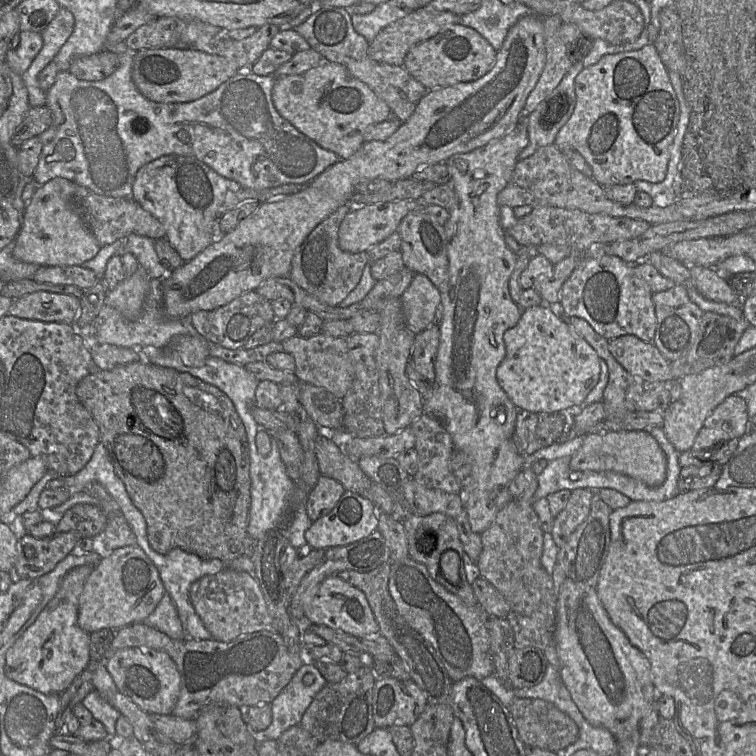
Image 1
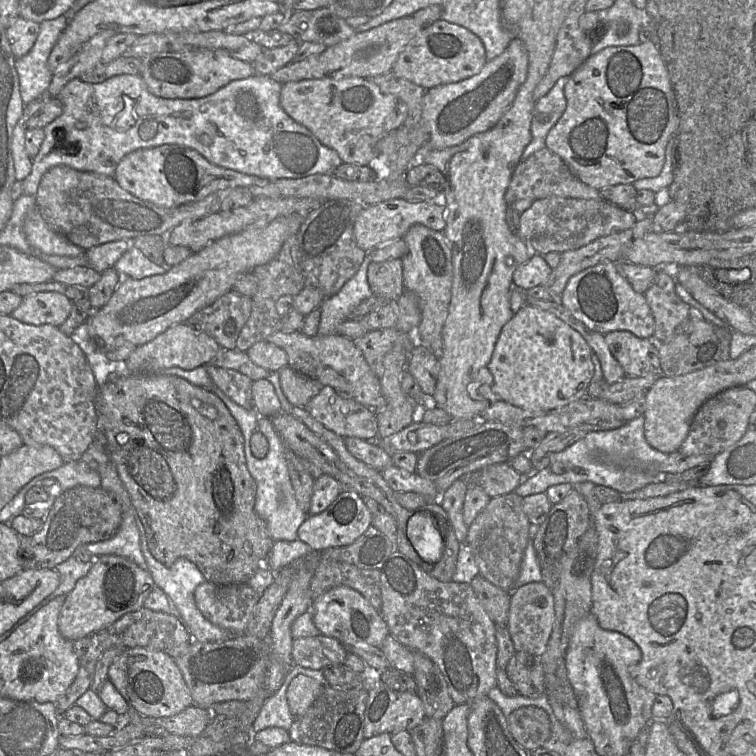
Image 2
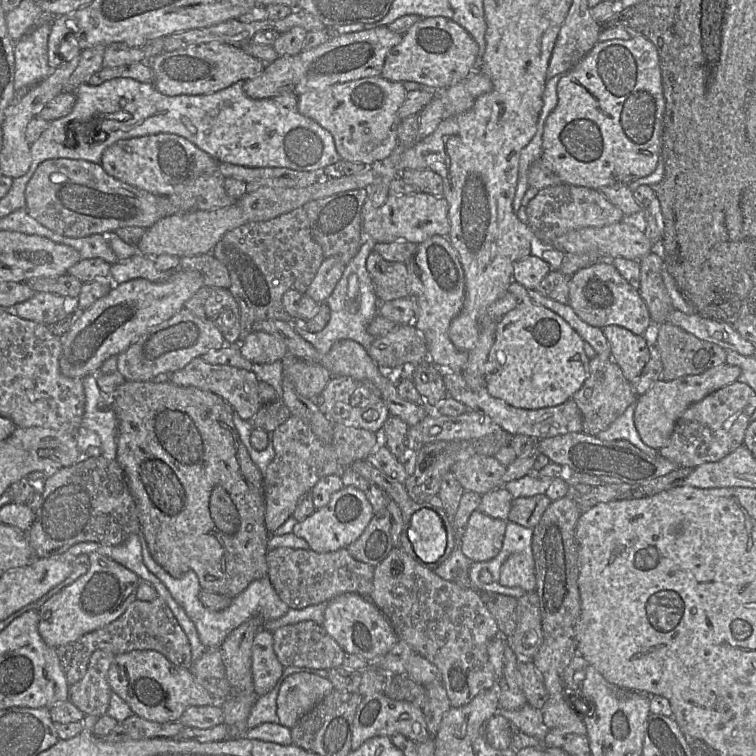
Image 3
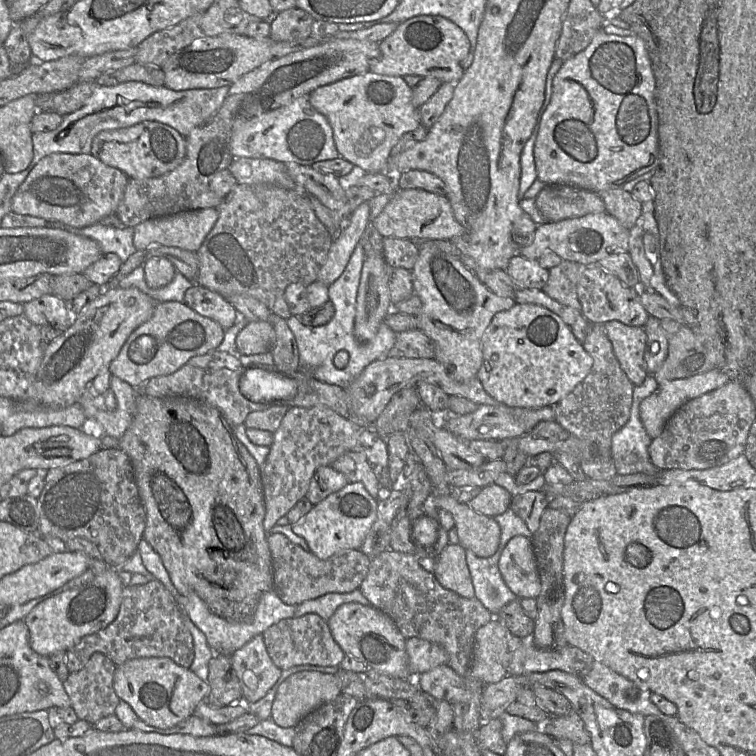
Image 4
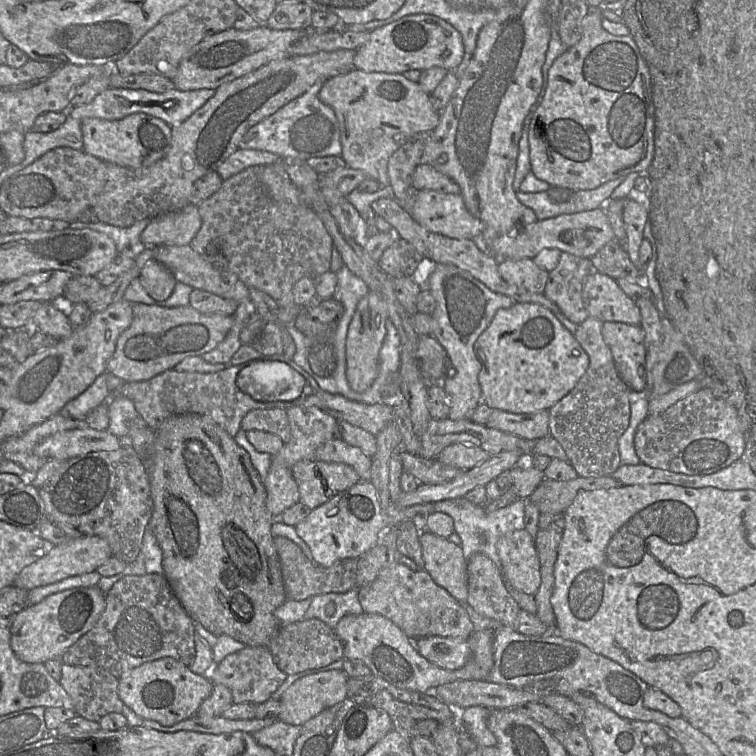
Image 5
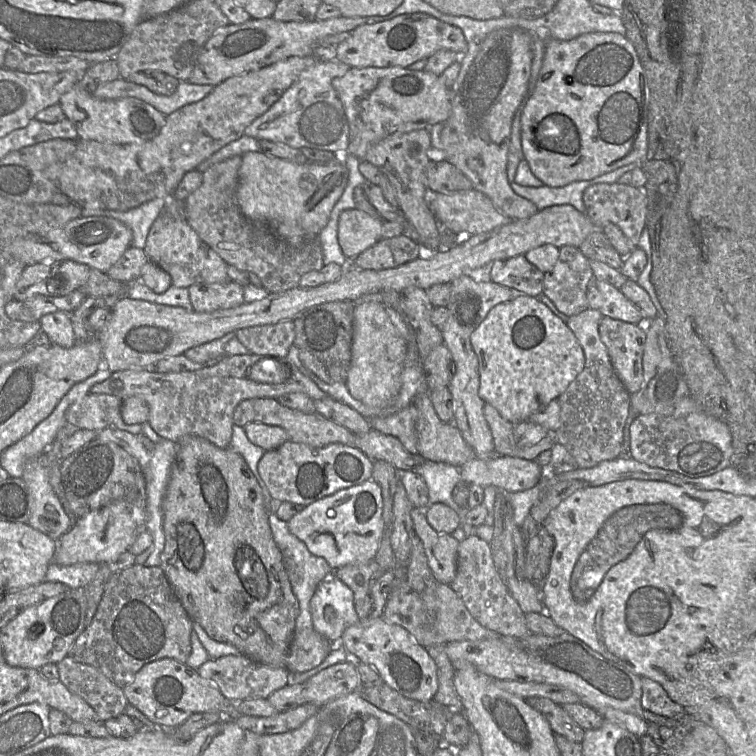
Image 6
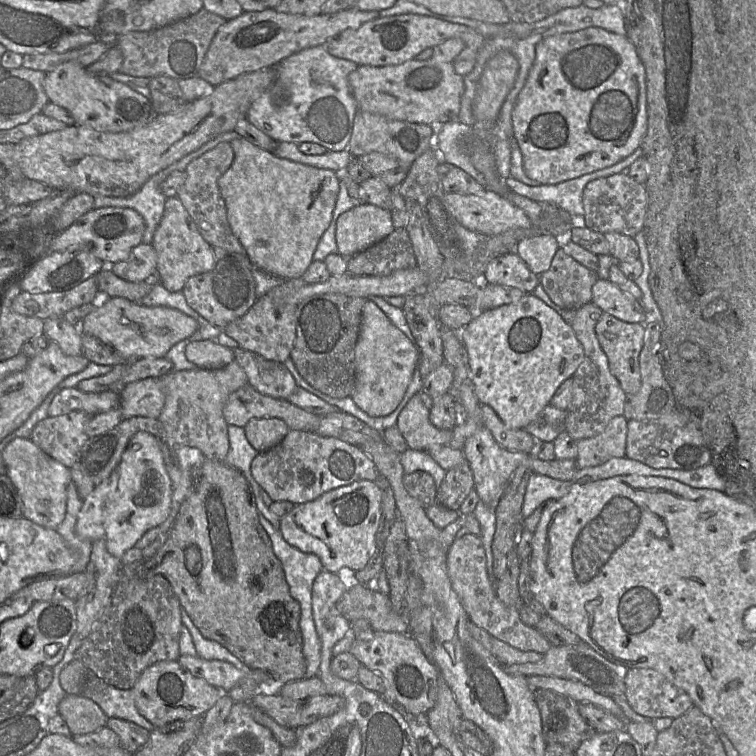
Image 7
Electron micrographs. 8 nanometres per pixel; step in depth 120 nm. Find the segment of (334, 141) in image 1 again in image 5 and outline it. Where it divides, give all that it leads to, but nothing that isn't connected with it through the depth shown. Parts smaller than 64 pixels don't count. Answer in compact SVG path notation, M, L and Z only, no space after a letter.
M353 69L326 80L318 97L336 115L346 166L364 171L382 187L390 186L387 166L391 155L415 134L434 131L442 113L434 109L430 94L403 74Z

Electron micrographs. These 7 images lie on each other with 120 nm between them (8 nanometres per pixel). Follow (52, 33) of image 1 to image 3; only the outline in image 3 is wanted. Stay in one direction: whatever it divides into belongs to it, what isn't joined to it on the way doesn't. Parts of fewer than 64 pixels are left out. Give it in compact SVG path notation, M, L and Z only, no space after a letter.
M45 23L14 44L14 88L26 91L45 79L52 71L48 65L48 38L51 23Z

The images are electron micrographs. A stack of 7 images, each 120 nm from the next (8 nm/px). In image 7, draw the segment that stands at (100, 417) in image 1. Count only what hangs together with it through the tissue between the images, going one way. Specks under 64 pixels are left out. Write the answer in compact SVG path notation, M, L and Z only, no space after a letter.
M207 458L193 473L192 490L181 504L167 540L151 559L139 562L139 566L134 571L139 579L148 579L158 574L164 576L171 584L182 609L187 612L204 638L220 643L249 668L262 670L277 682L285 684L304 678L307 670L299 624L300 604L290 594L282 564L274 554L271 540L259 522L259 514L260 512L256 507L253 491L245 476L239 470L227 465L225 462Z

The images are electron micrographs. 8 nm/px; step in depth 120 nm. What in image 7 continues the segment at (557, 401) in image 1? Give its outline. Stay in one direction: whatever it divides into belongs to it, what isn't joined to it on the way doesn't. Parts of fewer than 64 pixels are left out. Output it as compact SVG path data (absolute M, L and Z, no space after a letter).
M525 294L519 301L512 304L475 313L473 319L459 332L459 336L467 354L469 379L473 384L476 397L480 404L490 406L497 413L503 423L511 429L525 429L525 427L531 423L546 406L550 405L550 401L559 386L565 380L573 377L577 368L584 360L583 347L576 338L571 325L566 323L557 312L533 294Z

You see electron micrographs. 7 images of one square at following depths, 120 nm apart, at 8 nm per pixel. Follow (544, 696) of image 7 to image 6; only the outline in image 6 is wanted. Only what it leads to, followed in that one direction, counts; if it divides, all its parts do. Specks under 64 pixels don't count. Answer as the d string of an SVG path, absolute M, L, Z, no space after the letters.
M530 697L525 701L546 718L554 734L562 735L571 742L583 741L585 730L569 716L561 705L542 697Z

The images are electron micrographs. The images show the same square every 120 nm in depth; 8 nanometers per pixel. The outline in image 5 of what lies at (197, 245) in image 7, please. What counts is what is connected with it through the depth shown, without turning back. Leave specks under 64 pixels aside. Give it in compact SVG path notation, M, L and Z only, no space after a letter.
M190 244L183 246L155 246L154 260L166 266L178 282L182 282L195 289L208 291L223 298L233 299L238 303L250 298L248 287L233 272L215 268L210 262L194 251Z

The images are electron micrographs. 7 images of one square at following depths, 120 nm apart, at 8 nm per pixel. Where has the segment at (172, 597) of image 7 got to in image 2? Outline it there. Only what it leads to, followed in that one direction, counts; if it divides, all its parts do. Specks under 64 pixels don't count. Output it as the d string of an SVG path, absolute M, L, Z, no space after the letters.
M145 607L129 612L117 621L96 632L91 636L91 642L86 654L80 660L79 671L73 683L70 685L66 693L56 702L59 713L59 719L66 710L76 705L76 701L86 691L90 689L95 666L101 655L110 648L134 648L141 647L149 650L157 650L164 652L173 659L185 654L192 642L192 637L182 622L173 614L157 612Z

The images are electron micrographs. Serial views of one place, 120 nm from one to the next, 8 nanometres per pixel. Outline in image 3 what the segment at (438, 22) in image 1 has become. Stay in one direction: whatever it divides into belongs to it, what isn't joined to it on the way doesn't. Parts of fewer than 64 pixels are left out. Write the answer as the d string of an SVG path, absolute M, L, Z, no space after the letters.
M387 26L348 34L335 34L326 43L297 55L279 57L265 66L264 71L255 78L244 81L243 91L252 99L267 99L281 94L300 96L312 90L322 90L334 84L346 83L367 77L381 76L388 52L403 39L402 34L392 32Z

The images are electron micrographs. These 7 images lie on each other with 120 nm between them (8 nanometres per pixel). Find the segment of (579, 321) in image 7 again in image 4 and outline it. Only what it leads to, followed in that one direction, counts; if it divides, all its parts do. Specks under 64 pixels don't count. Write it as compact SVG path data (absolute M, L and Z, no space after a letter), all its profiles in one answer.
M591 325L582 346L593 359L591 371L555 405L555 422L577 438L597 444L599 458L582 461L580 467L587 478L609 480L617 475L611 452L612 436L629 420L635 386L621 369L603 325Z

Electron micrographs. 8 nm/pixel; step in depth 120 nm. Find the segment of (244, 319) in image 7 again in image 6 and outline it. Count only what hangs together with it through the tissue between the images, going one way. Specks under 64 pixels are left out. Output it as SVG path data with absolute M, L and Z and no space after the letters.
M293 320L239 329L235 338L252 354L271 356L293 365L286 359L295 339Z

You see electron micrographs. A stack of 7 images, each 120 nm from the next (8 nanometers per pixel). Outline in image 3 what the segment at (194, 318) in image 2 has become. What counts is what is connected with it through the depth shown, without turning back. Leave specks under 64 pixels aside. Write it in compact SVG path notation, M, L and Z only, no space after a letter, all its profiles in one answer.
M203 286L185 302L184 307L214 323L227 345L239 346L240 308L228 289Z

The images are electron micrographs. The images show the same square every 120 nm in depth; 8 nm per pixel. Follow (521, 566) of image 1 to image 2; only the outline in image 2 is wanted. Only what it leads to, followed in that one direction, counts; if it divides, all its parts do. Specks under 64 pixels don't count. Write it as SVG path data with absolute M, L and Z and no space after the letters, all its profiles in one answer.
M514 492L492 497L468 526L466 540L462 543L470 546L480 575L507 592L515 589L524 552L531 540L531 523L523 511L522 501L523 497Z

